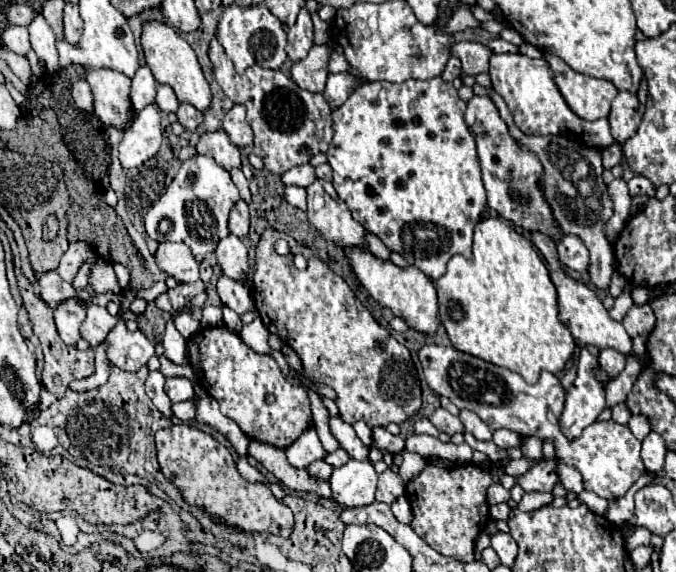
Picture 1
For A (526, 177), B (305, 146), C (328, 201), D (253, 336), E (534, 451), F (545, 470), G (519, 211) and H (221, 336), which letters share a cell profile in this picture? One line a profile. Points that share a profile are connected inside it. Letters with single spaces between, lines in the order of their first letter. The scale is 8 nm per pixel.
A G
B
C
D
E
F
H

